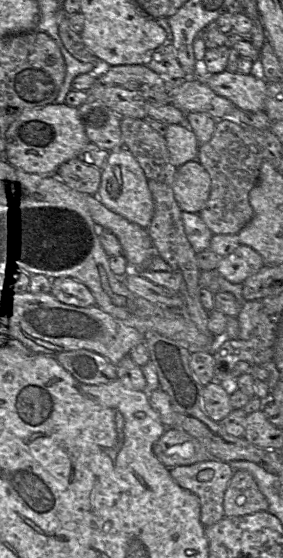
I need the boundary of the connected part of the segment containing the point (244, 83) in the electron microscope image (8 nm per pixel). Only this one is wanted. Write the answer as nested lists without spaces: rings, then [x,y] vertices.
[[[257,69],[253,74],[223,71],[209,74],[205,82],[219,96],[229,99],[242,111],[263,111],[267,81]]]

